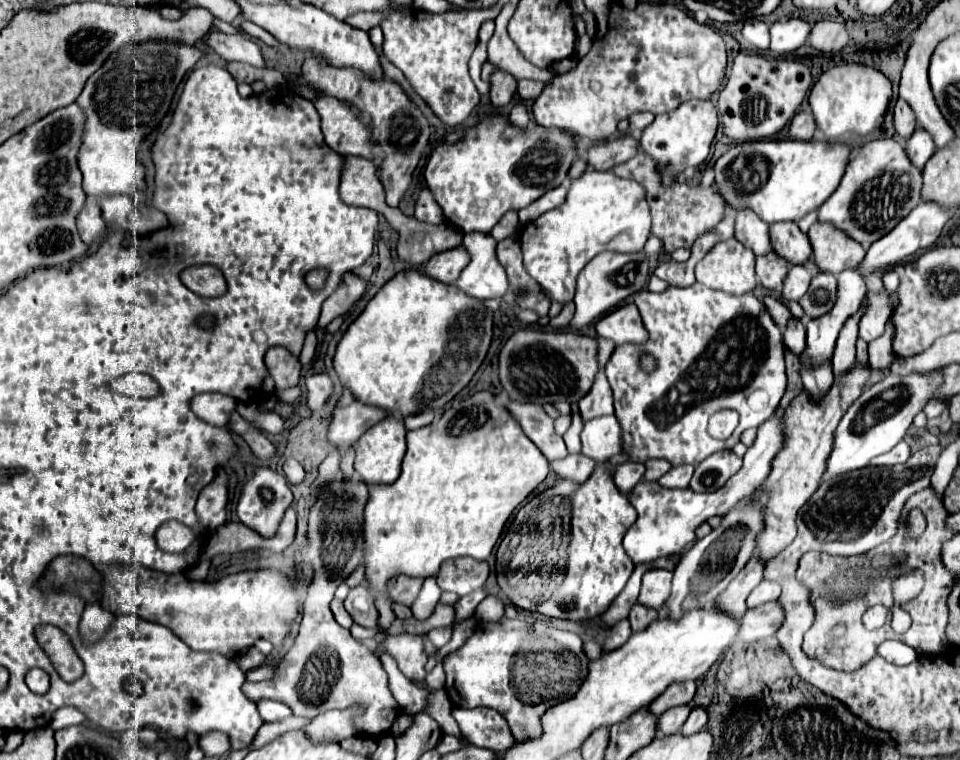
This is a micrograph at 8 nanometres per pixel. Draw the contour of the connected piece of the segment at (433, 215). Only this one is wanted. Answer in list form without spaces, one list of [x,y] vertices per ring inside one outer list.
[[[424,189],[422,195],[418,195],[414,207],[416,207],[416,219],[418,221],[432,223],[432,225],[440,225],[444,221],[442,207],[438,207],[438,203],[432,197],[432,191],[430,189]]]

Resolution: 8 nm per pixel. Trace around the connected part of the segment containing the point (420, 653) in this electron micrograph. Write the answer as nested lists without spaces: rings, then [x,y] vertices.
[[[390,635],[386,639],[386,649],[390,655],[398,661],[398,669],[410,679],[410,681],[424,681],[426,677],[426,653],[424,653],[424,641],[420,635]]]

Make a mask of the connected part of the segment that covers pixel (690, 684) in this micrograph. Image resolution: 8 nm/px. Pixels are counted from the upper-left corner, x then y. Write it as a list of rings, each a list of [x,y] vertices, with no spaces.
[[[686,681],[686,683],[676,683],[670,685],[664,695],[660,695],[658,699],[654,699],[654,703],[650,703],[650,711],[658,717],[664,711],[668,711],[670,707],[678,707],[678,705],[688,705],[692,701],[696,693],[696,683],[694,681]]]

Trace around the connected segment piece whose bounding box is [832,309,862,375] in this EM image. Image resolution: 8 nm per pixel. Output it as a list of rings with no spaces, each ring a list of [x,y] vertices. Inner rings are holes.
[[[862,309],[858,311],[858,315],[852,315],[844,329],[840,331],[840,337],[836,341],[836,349],[834,349],[834,357],[832,357],[832,363],[834,363],[834,375],[842,375],[846,373],[852,365],[854,365],[854,359],[856,359],[856,337],[858,337],[858,319],[862,315]]]

